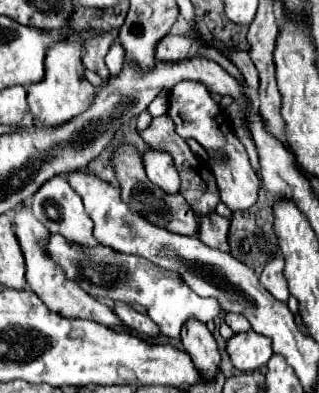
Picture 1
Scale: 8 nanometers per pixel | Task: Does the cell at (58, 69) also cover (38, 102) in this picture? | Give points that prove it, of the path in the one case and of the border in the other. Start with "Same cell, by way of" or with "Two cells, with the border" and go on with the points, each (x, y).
Same cell, by way of (51, 79)

